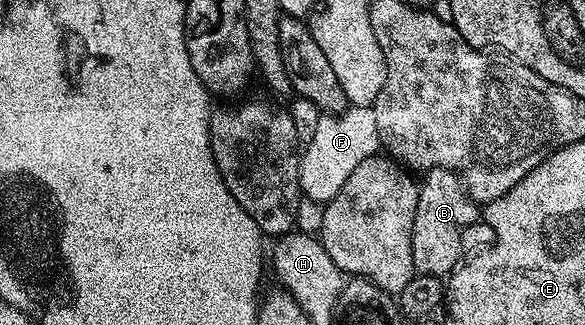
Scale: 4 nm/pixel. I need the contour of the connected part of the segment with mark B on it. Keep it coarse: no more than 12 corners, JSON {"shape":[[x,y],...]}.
{"shape":[[425,172],[412,225],[419,275],[449,276],[480,207],[461,179]]}

